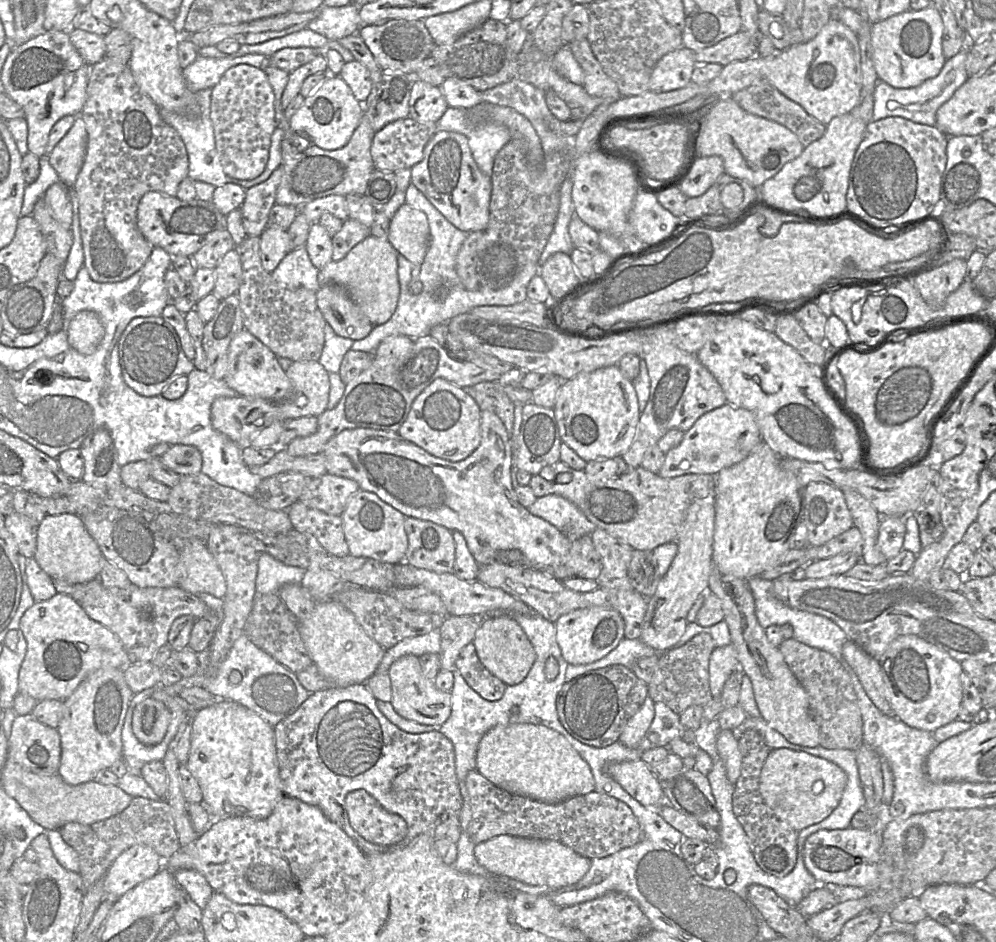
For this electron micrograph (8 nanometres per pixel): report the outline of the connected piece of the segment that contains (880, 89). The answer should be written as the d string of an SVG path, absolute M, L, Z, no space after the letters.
M968 44L957 55L946 60L943 68L936 77L924 81L919 86L894 88L883 81L878 81L873 92L874 106L872 121L878 121L886 117L903 117L916 123L935 126L937 110L968 79L965 66L968 56Z

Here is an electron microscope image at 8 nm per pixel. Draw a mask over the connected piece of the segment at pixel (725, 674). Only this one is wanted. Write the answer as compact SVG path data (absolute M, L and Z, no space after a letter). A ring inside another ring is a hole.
M732 643L713 650L709 659L709 680L714 698L721 698L726 681L737 669L740 669L739 661Z

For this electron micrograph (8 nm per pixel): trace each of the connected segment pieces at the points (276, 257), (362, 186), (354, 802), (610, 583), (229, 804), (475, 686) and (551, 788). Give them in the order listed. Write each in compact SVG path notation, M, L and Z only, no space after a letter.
M268 226L260 235L260 260L265 271L273 272L291 251L287 230Z
M364 110L364 115L362 117L362 120L359 124L359 126L357 127L357 129L355 130L355 132L353 133L350 141L343 147L340 149L336 149L336 150L324 150L321 149L319 147L317 147L316 145L314 145L310 139L308 139L307 137L305 137L306 139L302 139L302 140L292 140L292 153L289 153L288 150L288 141L290 137L302 137L303 134L302 133L295 133L295 132L289 132L287 133L285 139L283 138L282 142L281 142L281 153L282 153L282 164L281 167L283 169L283 176L281 179L281 184L280 187L277 191L276 194L276 202L275 204L279 204L279 205L292 205L298 208L301 208L303 205L318 199L318 198L322 198L322 197L326 197L329 195L341 195L341 196L348 196L351 194L356 194L356 195L365 195L368 183L369 183L369 179L372 175L372 173L374 172L374 170L376 169L374 166L374 162L372 159L372 155L371 155L371 146L372 146L372 141L374 138L375 132L370 124L370 121L368 119L368 117L365 114L365 110Z
M364 790L350 792L345 807L352 828L366 841L384 846L405 840L407 824L399 815L388 812Z
M597 527L591 533L591 538L602 564L600 575L596 579L598 587L634 590L628 576L634 549Z
M222 700L198 710L186 762L197 780L203 804L214 820L247 816L265 819L285 796L279 777L274 727L249 708Z
M473 642L461 650L456 668L467 684L483 699L497 701L503 697L507 685L481 663Z
M512 723L492 728L479 743L476 769L509 793L547 804L595 791L588 763L562 734L543 725Z

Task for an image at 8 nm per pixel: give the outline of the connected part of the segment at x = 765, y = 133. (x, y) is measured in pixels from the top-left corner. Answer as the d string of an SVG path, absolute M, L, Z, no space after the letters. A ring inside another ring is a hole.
M723 97L713 105L703 104L695 115L696 159L717 155L723 159L725 173L746 180L754 187L761 186L804 150L797 135L787 127L748 113L732 97Z

